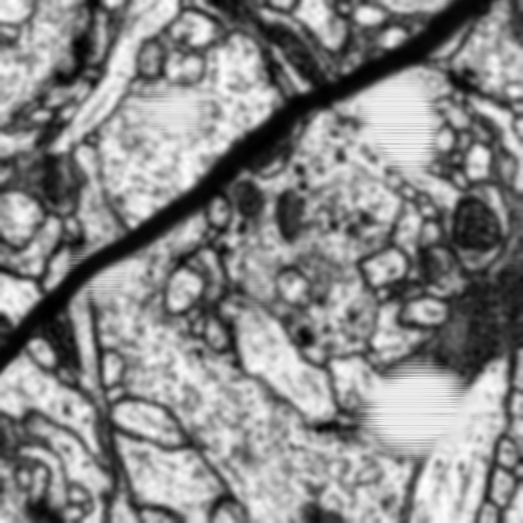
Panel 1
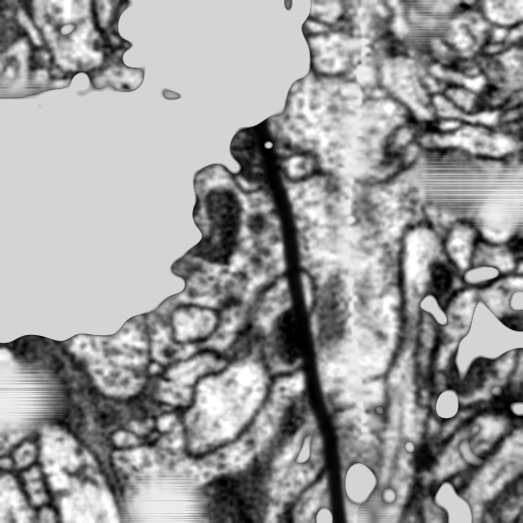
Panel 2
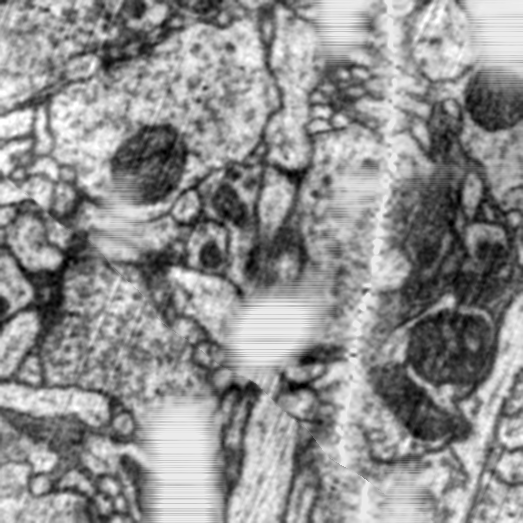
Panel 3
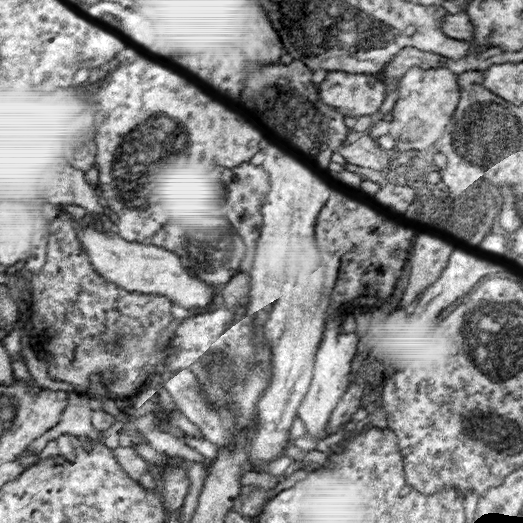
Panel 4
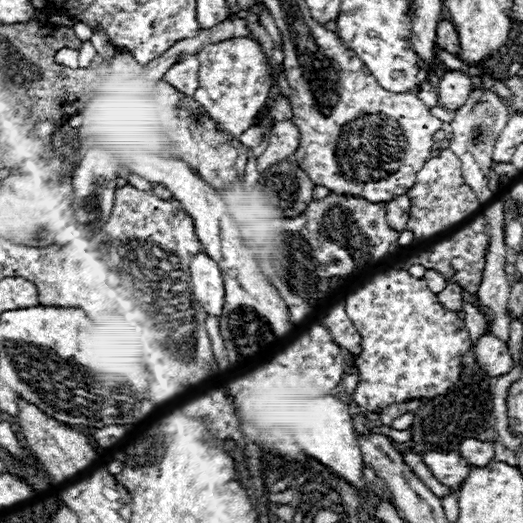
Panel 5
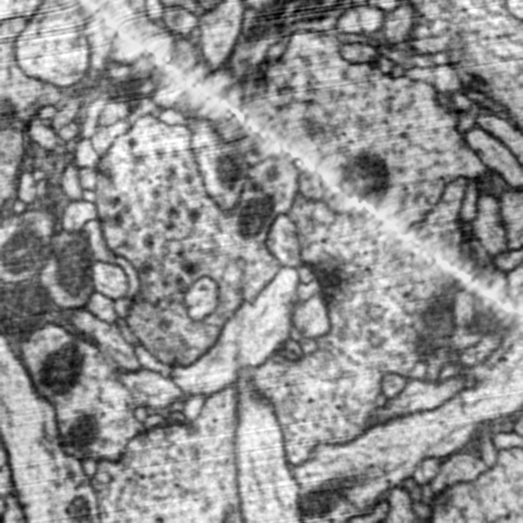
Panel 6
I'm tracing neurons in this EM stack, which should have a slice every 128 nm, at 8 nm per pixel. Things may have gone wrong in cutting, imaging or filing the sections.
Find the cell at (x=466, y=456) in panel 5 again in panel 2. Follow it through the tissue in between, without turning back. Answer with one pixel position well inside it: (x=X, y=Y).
(x=24, y=455)

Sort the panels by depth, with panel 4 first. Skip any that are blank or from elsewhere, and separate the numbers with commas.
4, 3, 6, 1, 2, 5

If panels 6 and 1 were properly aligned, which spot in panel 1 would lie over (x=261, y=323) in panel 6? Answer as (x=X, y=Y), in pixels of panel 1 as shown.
(x=233, y=305)

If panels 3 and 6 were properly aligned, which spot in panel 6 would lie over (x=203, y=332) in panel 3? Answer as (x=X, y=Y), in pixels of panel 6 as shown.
(x=297, y=329)

